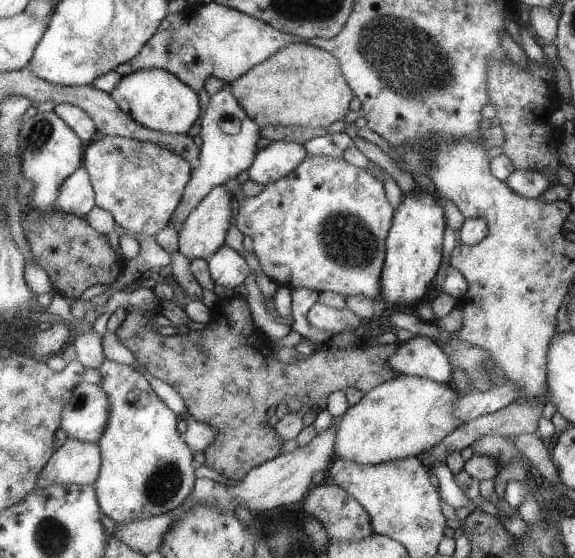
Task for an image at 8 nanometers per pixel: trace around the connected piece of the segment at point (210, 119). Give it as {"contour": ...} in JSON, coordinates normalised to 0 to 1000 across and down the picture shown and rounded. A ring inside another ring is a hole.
{"contour":[[[391,149],[379,167],[365,170],[353,203],[344,237],[351,249],[346,265],[348,278],[330,306],[330,315],[320,332],[317,351],[292,392],[294,403],[308,416],[315,410],[320,392],[343,371],[346,358],[355,349],[360,349],[360,344],[369,335],[388,330],[398,317],[409,319],[414,310],[426,306],[438,294],[449,271],[447,251],[454,247],[454,228],[424,201],[424,195],[416,188],[397,158],[397,149]],[[391,220],[398,220],[398,224],[405,220],[409,228],[416,228],[412,238],[391,238],[388,235]]]}

